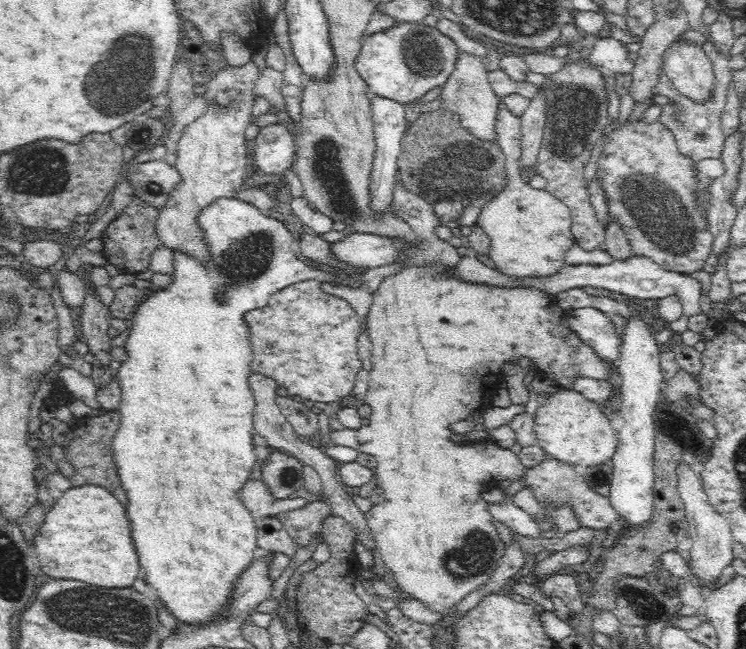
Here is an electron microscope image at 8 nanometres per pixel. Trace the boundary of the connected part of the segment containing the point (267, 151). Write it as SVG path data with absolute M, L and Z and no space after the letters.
M276 123L260 128L250 149L252 168L263 174L281 174L291 168L295 152L290 127Z

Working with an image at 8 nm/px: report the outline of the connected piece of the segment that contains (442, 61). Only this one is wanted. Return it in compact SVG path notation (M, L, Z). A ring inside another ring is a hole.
M401 21L384 31L363 36L360 43L362 48L354 58L354 66L366 83L366 88L378 96L403 105L412 103L445 82L460 52L450 37L423 22Z

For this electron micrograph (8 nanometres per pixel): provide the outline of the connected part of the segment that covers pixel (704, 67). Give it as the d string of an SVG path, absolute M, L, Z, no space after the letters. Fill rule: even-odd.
M680 38L671 44L662 56L662 71L674 84L674 88L696 103L706 102L713 95L715 83L714 69L708 55L700 49L700 45Z

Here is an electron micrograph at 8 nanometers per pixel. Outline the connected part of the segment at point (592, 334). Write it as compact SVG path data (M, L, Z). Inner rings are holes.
M590 307L566 310L566 315L564 316L564 318L568 319L568 325L572 332L578 336L578 339L583 344L591 348L595 356L600 356L602 360L611 362L616 367L615 361L620 357L619 347L621 346L621 340L609 317L610 315L603 313L601 310Z

